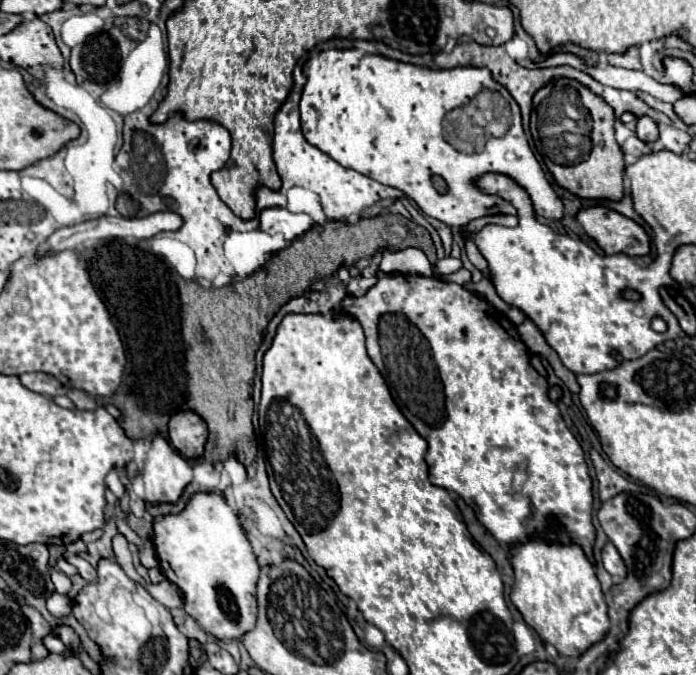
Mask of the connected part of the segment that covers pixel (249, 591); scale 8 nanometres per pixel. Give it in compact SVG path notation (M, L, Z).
M195 492L181 512L171 512L153 520L153 546L159 558L159 568L173 582L185 602L185 612L199 622L205 632L221 640L235 640L249 632L257 620L255 584L259 578L259 564L253 554L251 542L245 536L233 508L219 492Z

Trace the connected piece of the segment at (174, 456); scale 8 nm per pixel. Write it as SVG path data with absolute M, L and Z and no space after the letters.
M157 432L151 440L141 478L145 482L147 502L177 502L183 488L193 480L193 470L191 462L181 456L161 432Z

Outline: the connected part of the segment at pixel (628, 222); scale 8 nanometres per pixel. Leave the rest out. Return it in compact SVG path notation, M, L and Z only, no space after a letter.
M589 206L577 212L577 222L607 254L649 254L649 236L643 226L615 210L605 206Z

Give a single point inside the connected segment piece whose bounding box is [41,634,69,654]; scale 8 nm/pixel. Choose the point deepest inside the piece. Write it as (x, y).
(52, 643)

